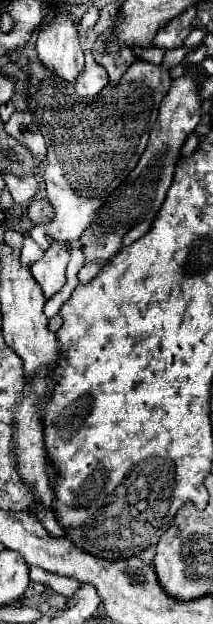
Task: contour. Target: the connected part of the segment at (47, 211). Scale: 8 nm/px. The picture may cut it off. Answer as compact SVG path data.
M34 199L28 209L26 209L26 217L30 219L32 225L44 225L50 223L54 219L54 207L50 205L48 199Z

